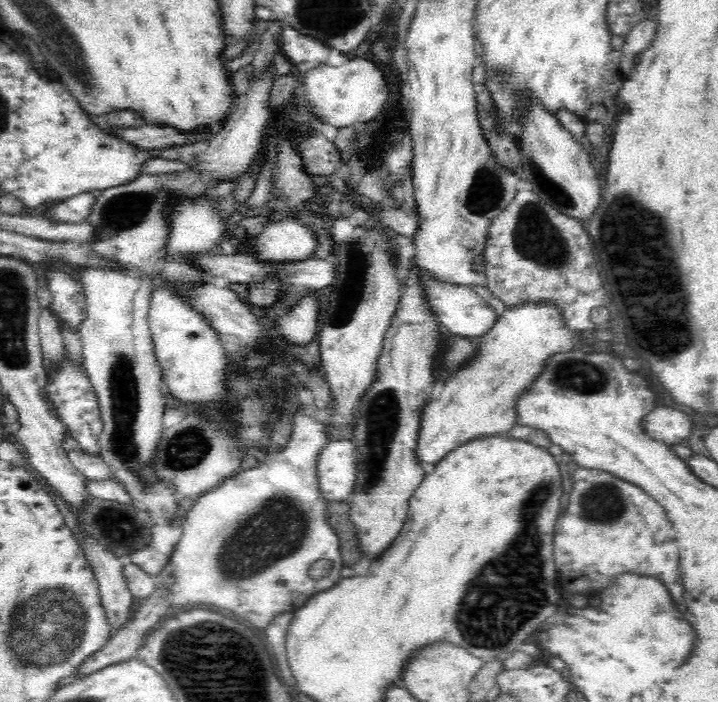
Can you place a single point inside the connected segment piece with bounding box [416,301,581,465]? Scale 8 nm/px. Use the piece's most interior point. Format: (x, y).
(479, 400)

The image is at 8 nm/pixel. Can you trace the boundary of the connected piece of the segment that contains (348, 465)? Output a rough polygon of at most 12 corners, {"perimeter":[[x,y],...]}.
{"perimeter":[[352,439],[329,440],[317,460],[322,498],[344,501],[357,479]]}

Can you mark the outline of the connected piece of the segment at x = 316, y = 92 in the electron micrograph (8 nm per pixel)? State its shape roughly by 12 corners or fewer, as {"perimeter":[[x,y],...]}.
{"perimeter":[[352,58],[306,69],[296,92],[320,122],[374,120],[391,88],[380,67]]}

